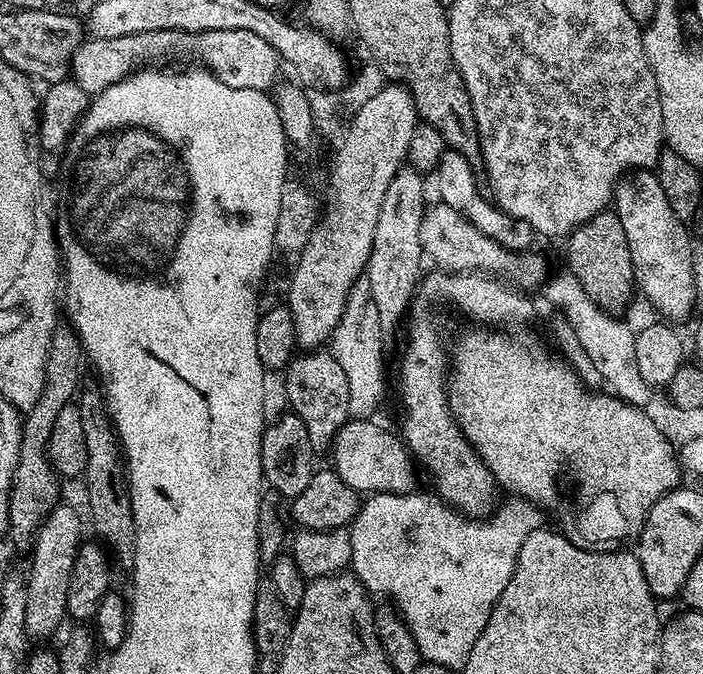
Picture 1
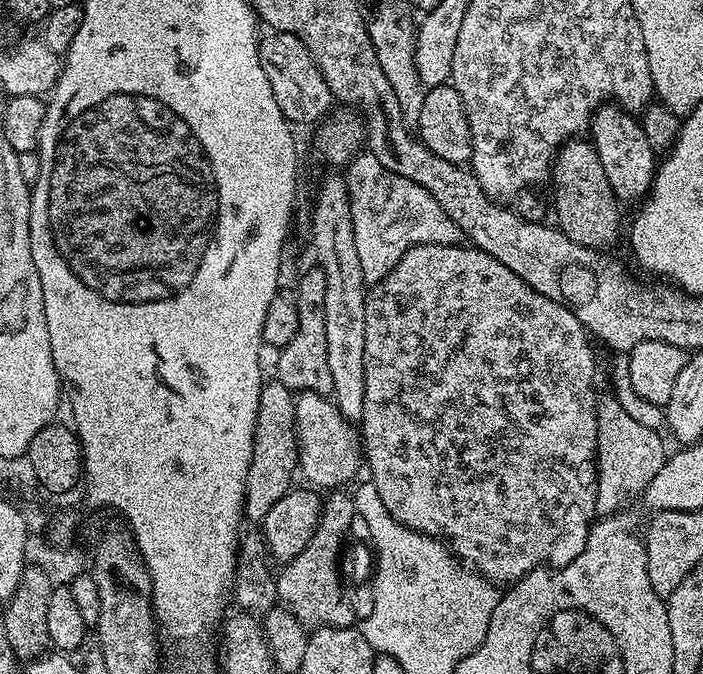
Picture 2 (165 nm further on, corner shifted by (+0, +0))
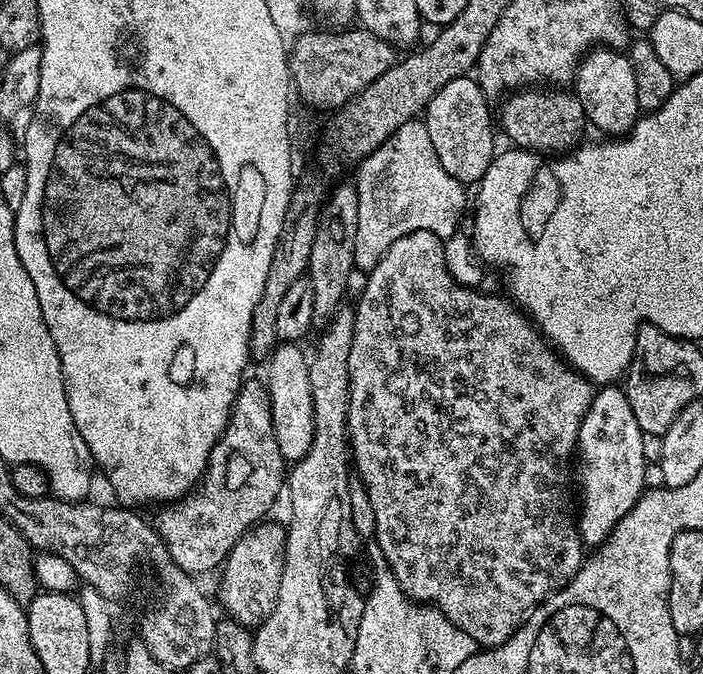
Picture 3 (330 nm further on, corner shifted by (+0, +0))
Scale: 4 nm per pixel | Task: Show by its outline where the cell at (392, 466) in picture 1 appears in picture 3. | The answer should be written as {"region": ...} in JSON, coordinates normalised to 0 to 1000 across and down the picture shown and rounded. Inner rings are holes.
{"region":[[[404,507],[394,513],[378,536],[381,558],[381,589],[390,626],[390,650],[395,650],[395,668],[407,685],[427,682],[441,668],[447,650],[447,602],[441,596],[441,567],[438,565],[440,530],[421,507]]]}

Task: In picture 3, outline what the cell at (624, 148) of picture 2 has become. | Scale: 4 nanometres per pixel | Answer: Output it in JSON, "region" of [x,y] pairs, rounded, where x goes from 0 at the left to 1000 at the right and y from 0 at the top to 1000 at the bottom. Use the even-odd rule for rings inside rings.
{"region":[[[849,68],[841,77],[831,79],[831,88],[819,96],[817,135],[822,151],[828,151],[828,163],[835,182],[849,190],[849,197],[863,199],[871,205],[881,205],[896,194],[910,177],[913,168],[908,157],[908,126],[902,122],[902,98],[895,92],[886,76]]]}

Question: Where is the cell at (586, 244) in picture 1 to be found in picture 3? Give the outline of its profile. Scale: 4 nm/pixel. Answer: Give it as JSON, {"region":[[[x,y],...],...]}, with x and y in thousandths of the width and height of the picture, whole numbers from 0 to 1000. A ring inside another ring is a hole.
{"region":[[[751,128],[718,141],[714,153],[711,166],[708,160],[708,190],[730,208],[733,218],[770,228],[801,228],[826,212],[834,174],[818,135]]]}

